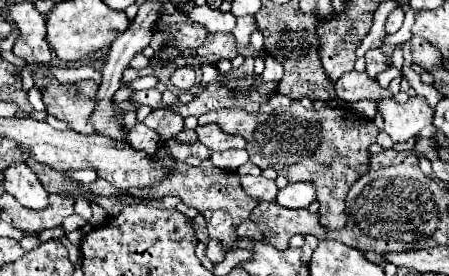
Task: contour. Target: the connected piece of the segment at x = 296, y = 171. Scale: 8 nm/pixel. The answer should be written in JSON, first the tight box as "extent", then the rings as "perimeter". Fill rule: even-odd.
{"extent":[199,101,377,229],"perimeter":[[[299,101],[289,107],[275,109],[271,115],[243,113],[235,109],[211,111],[199,117],[199,125],[217,123],[229,135],[243,135],[247,141],[247,153],[251,161],[261,169],[275,169],[289,183],[305,181],[315,183],[317,199],[321,203],[321,225],[329,229],[341,229],[345,225],[345,197],[351,185],[369,169],[367,147],[377,139],[377,127],[371,121],[349,121],[337,125],[337,107],[325,107],[321,111],[305,109]]]}

